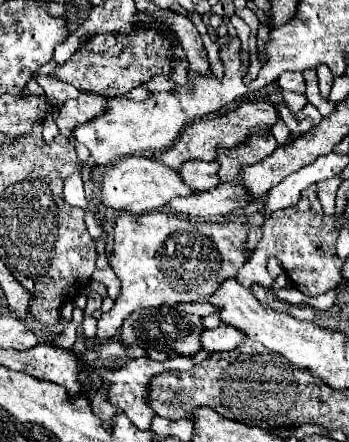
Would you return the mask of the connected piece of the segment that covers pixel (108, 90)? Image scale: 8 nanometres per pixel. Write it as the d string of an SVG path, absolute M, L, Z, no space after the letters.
M134 26L128 34L96 34L88 38L80 50L52 74L82 92L94 92L100 96L122 96L124 92L148 82L154 76L170 78L172 74L172 42L166 32L152 26Z

